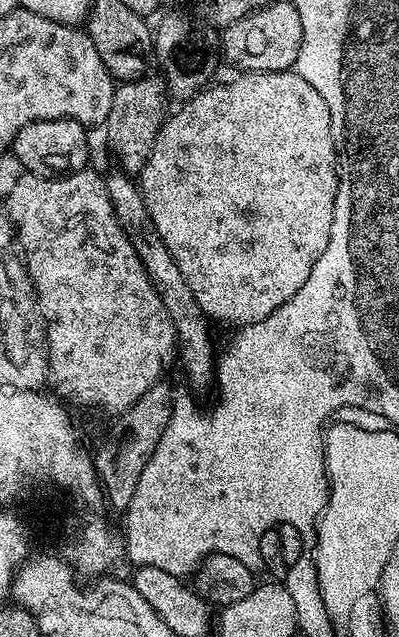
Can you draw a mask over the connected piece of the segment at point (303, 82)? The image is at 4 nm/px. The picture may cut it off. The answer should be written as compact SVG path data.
M295 71L283 73L251 73L242 72L241 77L229 81L226 85L214 84L206 87L187 103L177 114L170 116L162 125L159 135L153 144L151 155L139 174L139 188L147 203L147 211L155 223L155 231L159 231L159 239L167 243L167 251L171 251L171 259L179 263L179 271L183 271L183 279L187 279L187 287L191 287L191 295L195 295L195 303L205 312L205 316L214 322L226 321L229 325L244 327L254 325L267 315L271 315L287 299L307 283L311 275L311 267L327 251L327 239L331 235L331 223L335 211L335 195L339 180L339 145L333 142L335 130L333 117L329 113L327 103L307 79L303 79Z

